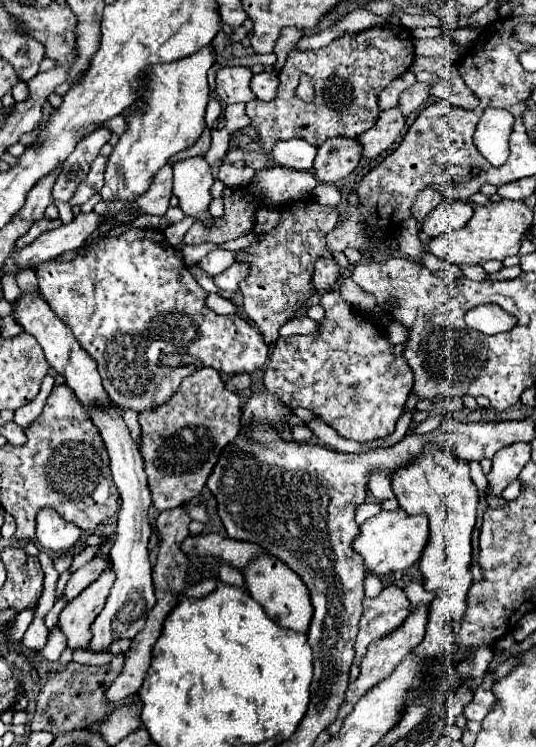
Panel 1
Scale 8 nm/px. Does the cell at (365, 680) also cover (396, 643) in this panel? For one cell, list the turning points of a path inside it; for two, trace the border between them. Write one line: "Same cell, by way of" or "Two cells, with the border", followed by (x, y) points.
Same cell, by way of (369, 664)

